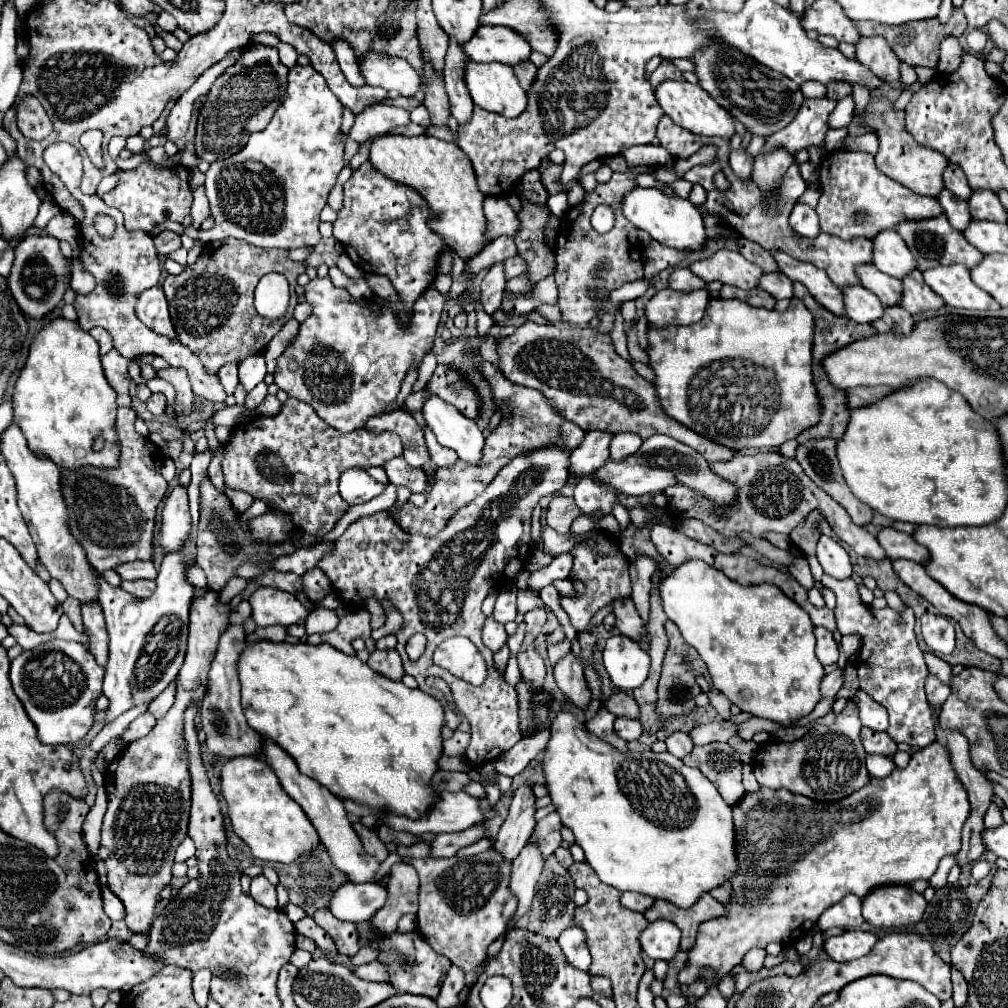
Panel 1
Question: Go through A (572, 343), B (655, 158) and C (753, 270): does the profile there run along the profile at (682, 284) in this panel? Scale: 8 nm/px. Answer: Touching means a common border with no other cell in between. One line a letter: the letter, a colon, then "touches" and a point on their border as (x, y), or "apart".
A: apart
B: apart
C: touches (697, 275)

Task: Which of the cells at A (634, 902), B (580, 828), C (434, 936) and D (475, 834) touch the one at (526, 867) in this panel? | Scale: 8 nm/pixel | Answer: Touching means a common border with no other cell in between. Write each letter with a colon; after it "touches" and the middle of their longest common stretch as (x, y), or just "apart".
A: apart
B: apart
C: touches (514, 895)
D: apart

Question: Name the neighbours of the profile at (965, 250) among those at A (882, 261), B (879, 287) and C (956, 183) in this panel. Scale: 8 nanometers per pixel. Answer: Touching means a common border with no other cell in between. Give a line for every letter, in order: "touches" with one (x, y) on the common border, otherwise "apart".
A: touches (908, 248)
B: apart
C: apart

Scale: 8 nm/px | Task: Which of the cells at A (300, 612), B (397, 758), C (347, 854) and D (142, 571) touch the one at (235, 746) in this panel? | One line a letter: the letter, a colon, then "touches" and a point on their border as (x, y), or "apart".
A: touches (251, 606)
B: touches (239, 696)
C: touches (262, 745)
D: apart

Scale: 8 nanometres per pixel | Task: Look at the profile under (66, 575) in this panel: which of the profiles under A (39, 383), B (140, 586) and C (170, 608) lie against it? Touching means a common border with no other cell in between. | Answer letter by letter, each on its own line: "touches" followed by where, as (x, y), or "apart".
A: touches (31, 449)
B: apart
C: touches (97, 588)

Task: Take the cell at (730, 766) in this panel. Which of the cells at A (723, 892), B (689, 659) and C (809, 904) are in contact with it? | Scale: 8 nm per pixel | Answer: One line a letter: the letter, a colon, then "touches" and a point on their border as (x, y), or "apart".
A: apart
B: apart
C: touches (740, 801)

